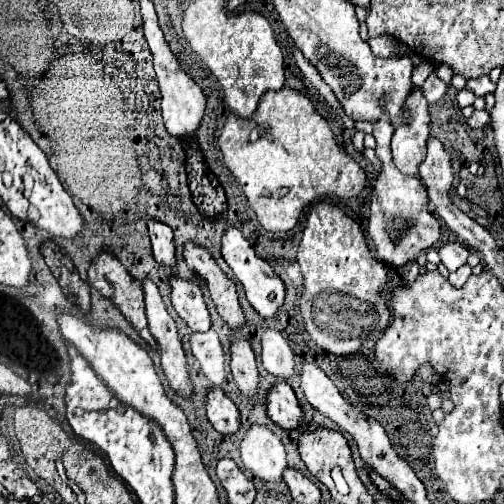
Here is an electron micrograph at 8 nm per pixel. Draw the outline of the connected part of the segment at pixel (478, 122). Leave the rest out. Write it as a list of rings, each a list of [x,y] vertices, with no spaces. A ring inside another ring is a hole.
[[[484,109],[484,111],[474,111],[472,117],[468,117],[468,125],[470,125],[472,129],[484,127],[484,125],[488,125],[488,121],[490,121],[490,115],[488,115],[486,109]]]

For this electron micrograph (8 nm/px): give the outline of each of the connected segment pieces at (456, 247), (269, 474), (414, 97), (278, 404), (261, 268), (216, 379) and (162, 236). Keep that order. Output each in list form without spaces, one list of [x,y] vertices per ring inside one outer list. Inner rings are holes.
[[[458,241],[446,243],[438,249],[442,263],[448,267],[448,271],[456,271],[460,265],[466,263],[466,257],[470,255],[470,249]]]
[[[252,425],[246,431],[246,437],[240,445],[240,455],[244,467],[262,481],[280,483],[282,473],[288,467],[280,437],[262,425]]]
[[[416,87],[408,101],[406,109],[412,113],[412,121],[398,127],[392,137],[392,151],[394,151],[394,165],[406,173],[420,179],[418,167],[424,161],[424,147],[430,133],[430,117],[428,117],[428,103],[422,91]]]
[[[288,383],[274,385],[268,393],[268,417],[282,429],[298,429],[302,425],[302,407]]]
[[[228,229],[224,233],[224,239],[222,239],[222,257],[232,267],[234,275],[238,277],[238,281],[244,285],[246,299],[258,311],[258,315],[266,317],[266,319],[274,317],[278,313],[278,309],[284,305],[284,297],[286,297],[284,281],[274,273],[274,269],[264,259],[256,257],[254,249],[250,247],[250,243],[242,237],[242,233],[238,229]]]
[[[206,331],[206,333],[192,333],[190,335],[190,345],[192,353],[200,363],[200,369],[204,375],[210,379],[214,387],[226,381],[226,357],[222,343],[216,335],[216,331]]]
[[[148,221],[148,231],[150,231],[154,259],[164,267],[174,269],[176,267],[176,247],[174,247],[172,229],[160,221]]]

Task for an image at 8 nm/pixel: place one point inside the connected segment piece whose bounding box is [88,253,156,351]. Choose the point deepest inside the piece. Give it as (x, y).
(107, 274)

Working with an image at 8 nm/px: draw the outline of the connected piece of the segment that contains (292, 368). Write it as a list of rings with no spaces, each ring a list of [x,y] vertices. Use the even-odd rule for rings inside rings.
[[[266,329],[262,335],[262,365],[274,377],[288,381],[296,375],[296,353],[290,349],[288,341],[276,331]]]

